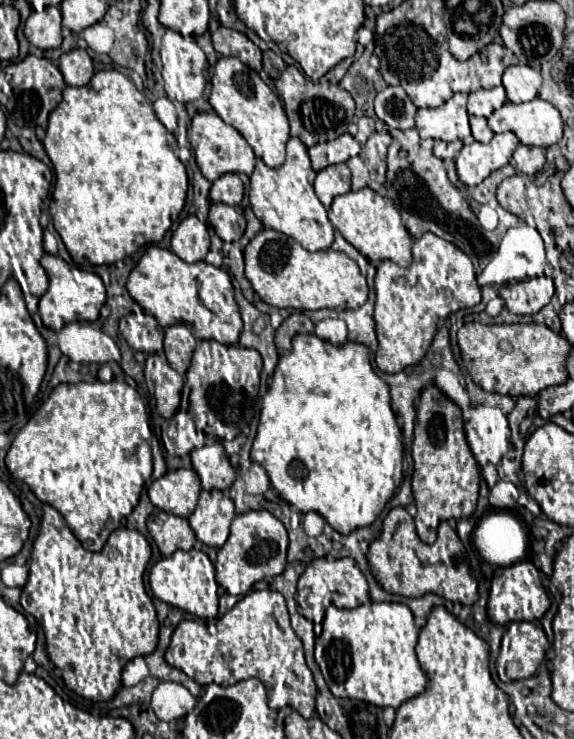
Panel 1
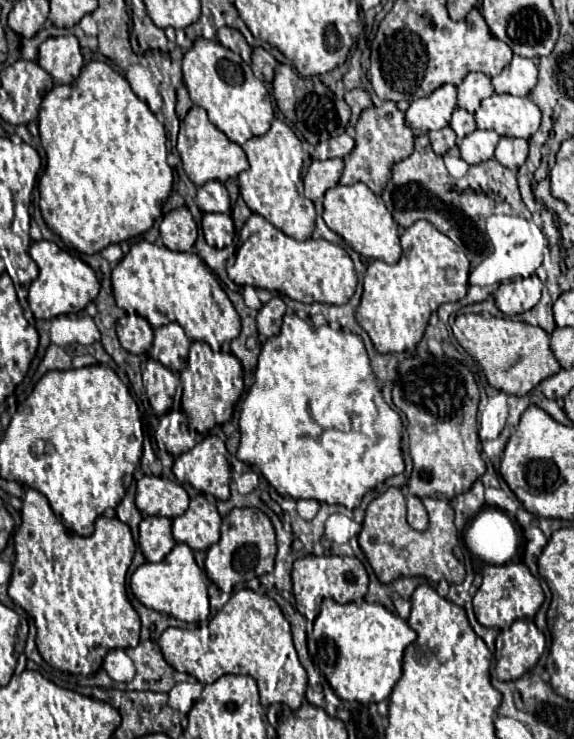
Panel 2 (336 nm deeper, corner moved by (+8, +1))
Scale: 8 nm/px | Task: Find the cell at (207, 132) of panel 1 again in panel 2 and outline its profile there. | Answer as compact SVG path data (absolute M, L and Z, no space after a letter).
M192 107L186 115L186 119L180 123L180 131L178 133L176 149L182 157L184 163L184 171L186 175L192 179L194 185L204 185L206 181L228 181L232 177L236 177L238 173L248 169L248 161L246 161L246 153L242 151L242 147L234 141L230 141L220 129L216 129L206 111L202 107Z

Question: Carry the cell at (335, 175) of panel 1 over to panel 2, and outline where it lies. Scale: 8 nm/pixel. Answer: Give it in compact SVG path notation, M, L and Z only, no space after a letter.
M314 159L304 175L304 195L310 201L320 201L328 189L338 185L342 169L344 169L342 159L326 159L326 161Z

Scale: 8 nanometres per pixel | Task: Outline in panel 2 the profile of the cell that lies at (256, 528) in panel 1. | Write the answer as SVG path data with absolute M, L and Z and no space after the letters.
M244 507L244 509L232 509L224 521L222 521L222 537L218 543L214 543L206 552L206 573L210 575L210 581L216 583L222 591L232 593L232 589L238 583L250 581L254 577L260 577L264 573L270 573L274 569L274 557L276 557L276 535L272 521L268 519L266 513L254 507Z

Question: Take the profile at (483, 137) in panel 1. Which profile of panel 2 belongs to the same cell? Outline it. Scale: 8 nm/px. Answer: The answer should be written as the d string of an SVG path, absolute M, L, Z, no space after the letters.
M456 109L452 113L452 121L450 121L450 127L454 129L454 133L458 135L458 139L464 139L468 133L472 133L476 129L476 121L474 121L474 115L468 113L466 109Z

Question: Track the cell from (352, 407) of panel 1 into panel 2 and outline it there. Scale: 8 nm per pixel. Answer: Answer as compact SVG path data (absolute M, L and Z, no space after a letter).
M286 313L284 323L278 335L270 337L260 351L258 367L254 373L254 385L250 387L248 395L242 401L242 413L240 413L240 445L236 457L248 465L254 465L260 469L260 473L266 477L266 481L284 497L292 499L316 499L320 503L328 505L344 505L348 509L356 509L360 505L360 499L374 489L378 483L386 481L388 477L394 477L404 471L404 459L400 443L402 441L402 421L394 409L390 409L378 389L378 381L372 373L370 359L366 355L362 337L346 331L342 328L333 328L329 324L321 327L314 327L312 321L300 319L296 313Z

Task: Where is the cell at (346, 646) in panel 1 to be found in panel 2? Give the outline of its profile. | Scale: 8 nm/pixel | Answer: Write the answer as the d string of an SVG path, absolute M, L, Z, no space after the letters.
M324 599L314 621L314 631L308 637L308 651L340 699L378 703L390 697L392 687L402 675L404 649L414 639L416 633L410 625L378 603L360 599L340 605L332 599Z

